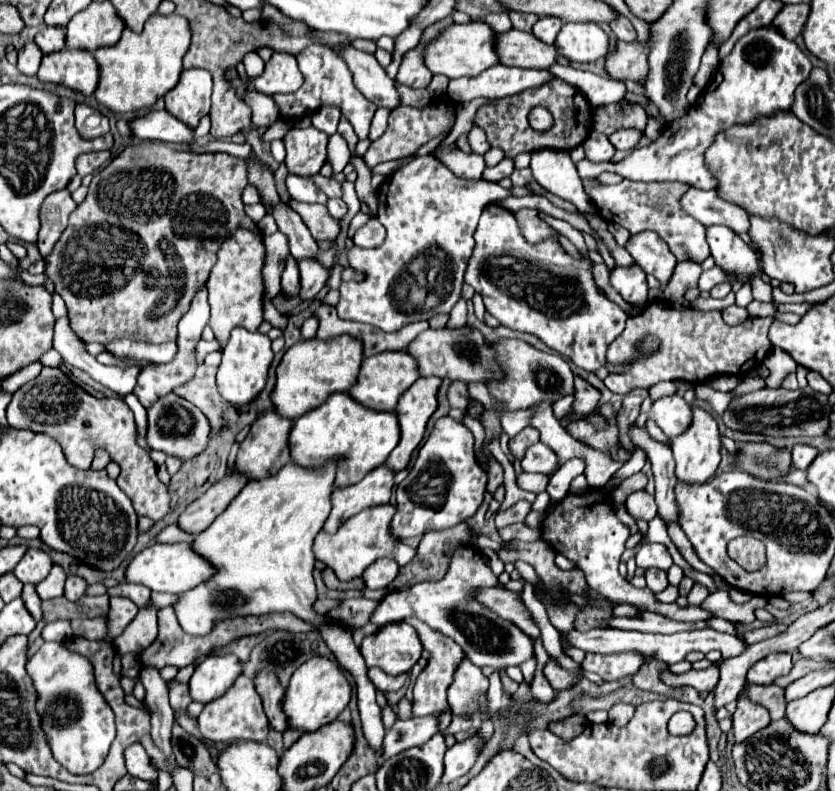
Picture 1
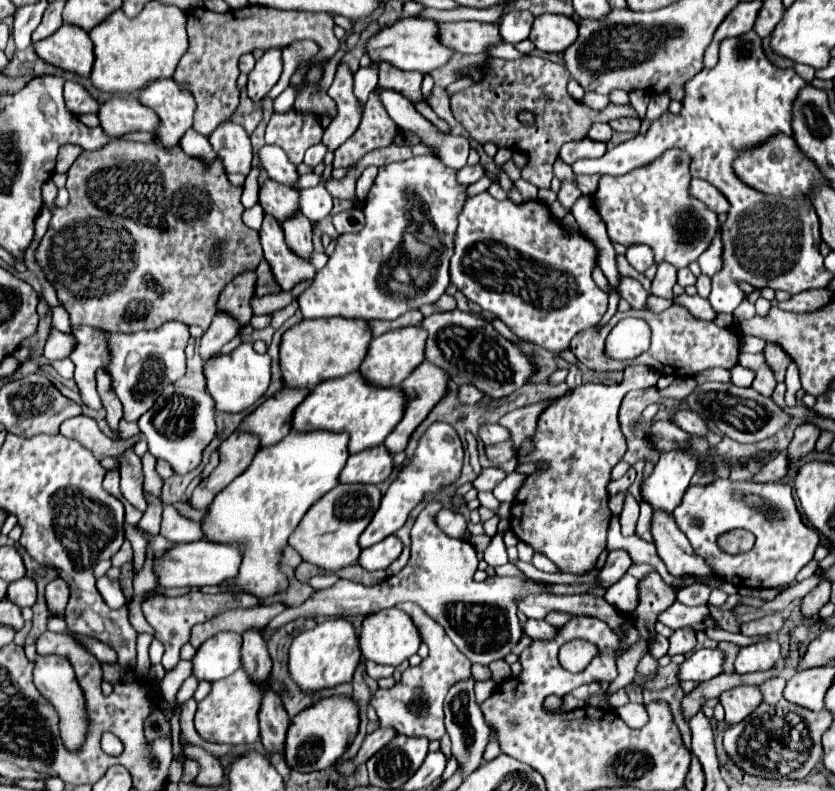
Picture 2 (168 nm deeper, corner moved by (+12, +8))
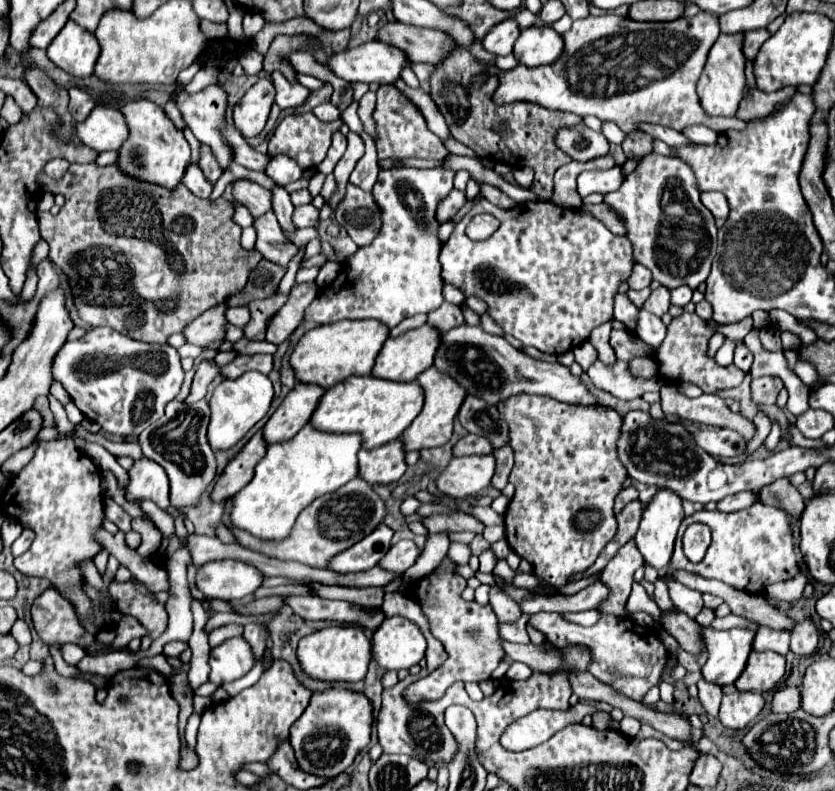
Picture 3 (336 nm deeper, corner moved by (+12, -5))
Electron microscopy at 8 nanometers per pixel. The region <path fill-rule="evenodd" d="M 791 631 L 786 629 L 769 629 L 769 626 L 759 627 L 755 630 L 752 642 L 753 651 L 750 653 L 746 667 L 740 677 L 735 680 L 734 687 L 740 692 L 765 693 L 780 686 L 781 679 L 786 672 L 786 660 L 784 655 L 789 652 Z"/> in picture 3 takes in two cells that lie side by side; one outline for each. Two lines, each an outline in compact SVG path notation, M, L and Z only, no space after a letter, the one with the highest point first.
M769 626L759 627L755 630L752 642L753 651L777 652L786 655L790 649L791 631L786 629L769 629Z
M752 651L746 667L733 686L740 692L764 694L780 686L784 672L786 672L784 655L771 651Z

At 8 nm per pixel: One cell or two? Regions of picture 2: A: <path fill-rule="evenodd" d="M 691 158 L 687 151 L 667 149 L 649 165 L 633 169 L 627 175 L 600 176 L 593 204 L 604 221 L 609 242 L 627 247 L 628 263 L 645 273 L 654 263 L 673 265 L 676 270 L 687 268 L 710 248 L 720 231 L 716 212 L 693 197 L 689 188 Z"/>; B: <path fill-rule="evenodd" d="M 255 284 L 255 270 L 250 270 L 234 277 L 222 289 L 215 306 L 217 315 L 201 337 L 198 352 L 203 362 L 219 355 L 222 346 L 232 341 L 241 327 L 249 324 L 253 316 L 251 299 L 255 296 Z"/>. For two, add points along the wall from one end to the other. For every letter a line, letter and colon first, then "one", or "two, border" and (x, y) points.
A: two, border (627, 248), (631, 244), (645, 244), (651, 250), (655, 262)
B: two, border (217, 313), (226, 312), (241, 326)

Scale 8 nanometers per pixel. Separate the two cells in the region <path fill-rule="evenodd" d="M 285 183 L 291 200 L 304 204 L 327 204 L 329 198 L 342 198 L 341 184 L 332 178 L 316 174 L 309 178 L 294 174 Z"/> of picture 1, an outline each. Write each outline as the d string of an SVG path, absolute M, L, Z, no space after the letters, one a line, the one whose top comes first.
M294 174L287 176L285 183L288 187L291 200L304 204L327 204L329 197L325 196L321 189L318 189L313 181L307 177L300 177Z
M316 174L309 177L310 181L313 181L321 192L329 198L342 198L341 184L332 178L323 176L322 174Z

